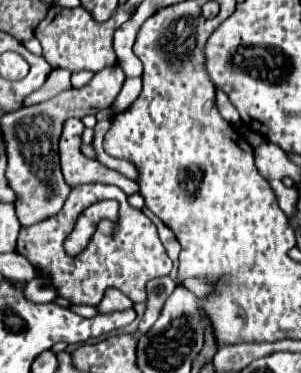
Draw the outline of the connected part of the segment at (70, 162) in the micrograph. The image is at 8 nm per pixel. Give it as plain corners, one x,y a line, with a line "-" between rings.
68,119
64,123
64,131
60,137
60,165
62,175
70,187
82,185
82,183
110,183
120,187
126,195
138,193
138,187
134,181
124,177
122,173
116,173
114,169
104,167
100,161
88,159
82,155
82,131
84,125
80,119

